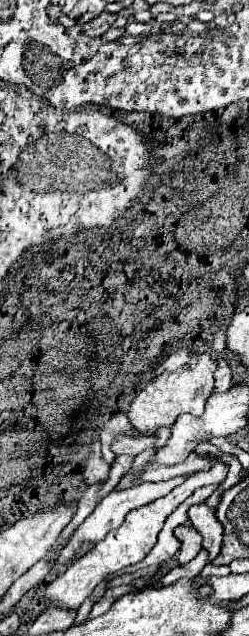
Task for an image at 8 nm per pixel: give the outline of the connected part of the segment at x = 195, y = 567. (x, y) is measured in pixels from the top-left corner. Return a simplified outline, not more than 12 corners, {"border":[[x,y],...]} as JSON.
{"border":[[202,550],[194,560],[166,572],[158,584],[168,586],[182,578],[196,578],[208,564]]}

